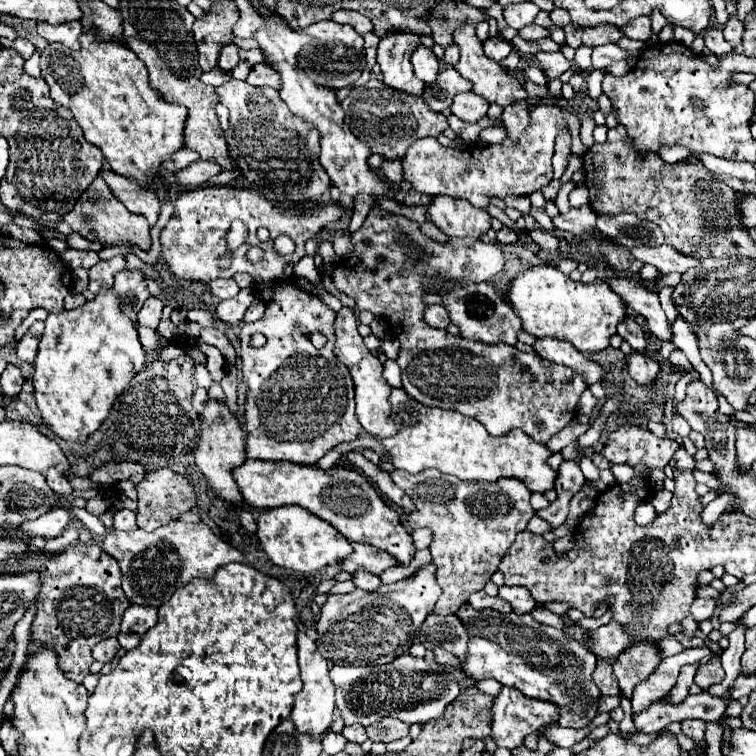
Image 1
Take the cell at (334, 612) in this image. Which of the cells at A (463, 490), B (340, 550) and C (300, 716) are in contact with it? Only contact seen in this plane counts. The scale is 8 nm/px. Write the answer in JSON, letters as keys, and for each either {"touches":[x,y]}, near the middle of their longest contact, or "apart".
{"A":{"touches":[438,584]},"B":"apart","C":{"touches":[320,652]}}

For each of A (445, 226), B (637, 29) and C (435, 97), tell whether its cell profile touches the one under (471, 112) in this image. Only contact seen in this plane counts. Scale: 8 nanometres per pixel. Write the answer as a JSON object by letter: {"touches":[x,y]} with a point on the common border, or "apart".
{"A":"apart","B":"apart","C":{"touches":[456,94]}}

